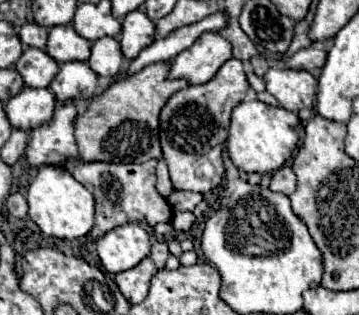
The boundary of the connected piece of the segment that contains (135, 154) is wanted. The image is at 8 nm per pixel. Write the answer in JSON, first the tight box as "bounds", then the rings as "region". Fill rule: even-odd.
{"bounds":[74,62,188,162],"region":[[[154,62],[140,72],[112,82],[102,94],[94,96],[90,110],[82,110],[74,124],[74,136],[78,144],[78,158],[86,162],[148,162],[162,158],[158,140],[158,116],[166,100],[188,86],[184,78],[168,78],[170,64]]]}

